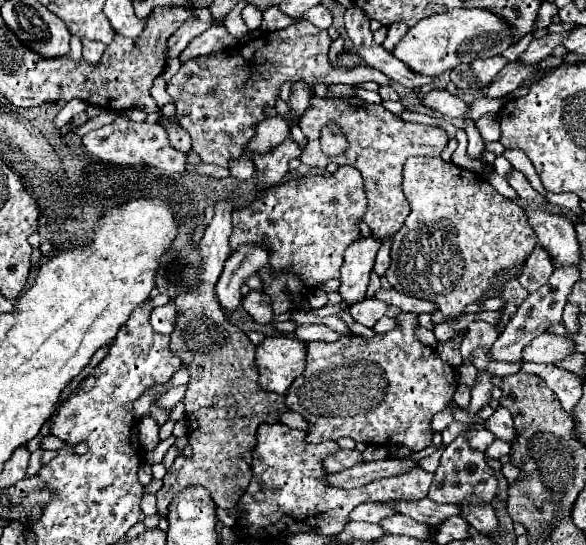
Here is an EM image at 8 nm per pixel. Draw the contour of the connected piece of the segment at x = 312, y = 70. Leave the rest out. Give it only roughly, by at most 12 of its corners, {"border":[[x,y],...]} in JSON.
{"border":[[302,20],[192,58],[168,80],[202,162],[246,152],[284,82],[388,86],[332,68]]}

